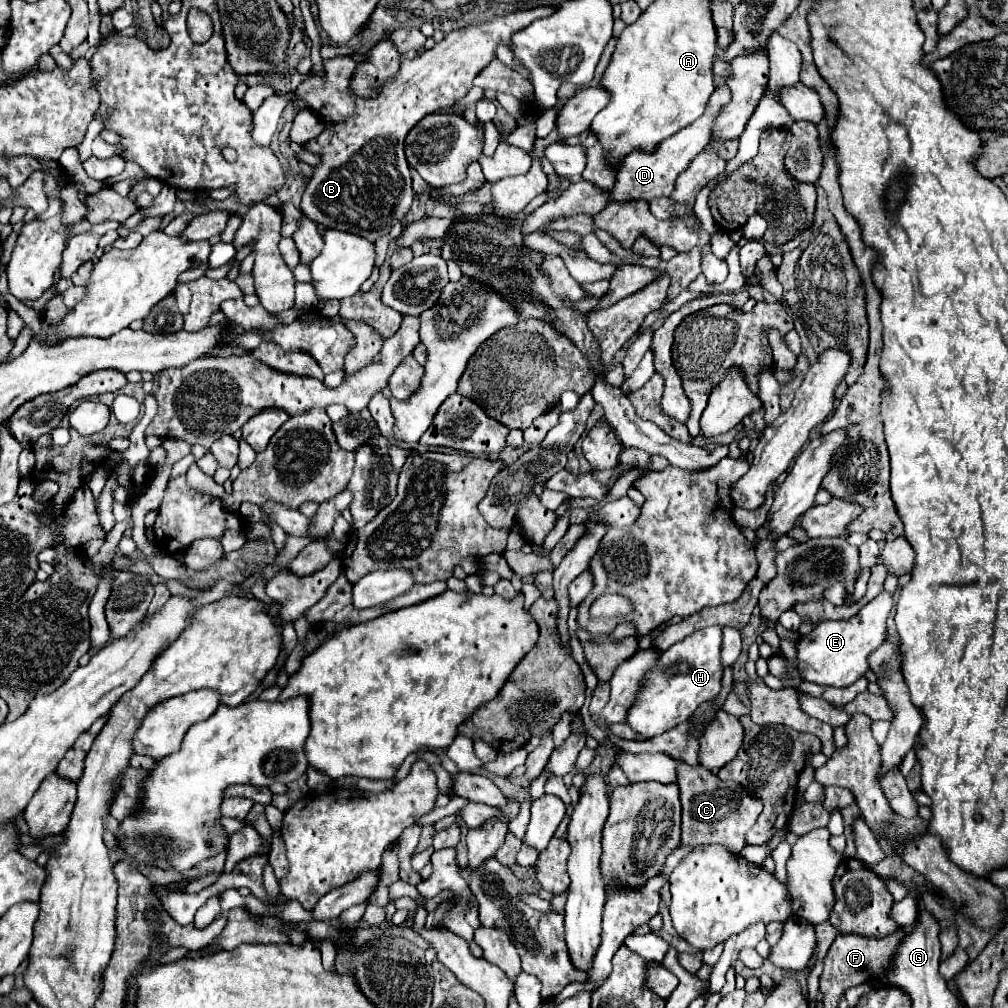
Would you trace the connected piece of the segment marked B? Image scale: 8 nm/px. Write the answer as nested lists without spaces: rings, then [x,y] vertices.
[[[535,7],[455,29],[441,43],[435,43],[433,49],[423,51],[415,59],[401,55],[399,73],[389,77],[375,97],[367,99],[351,93],[349,81],[357,67],[353,57],[325,59],[325,75],[303,81],[295,91],[325,125],[321,135],[305,145],[309,153],[319,155],[319,165],[313,167],[311,181],[301,199],[303,215],[327,229],[359,233],[359,237],[367,237],[371,243],[389,235],[391,227],[411,211],[415,199],[409,165],[403,153],[407,133],[427,113],[449,109],[463,99],[469,93],[475,75],[495,59],[497,43],[509,47],[515,31],[525,29],[535,19],[547,17],[553,11],[555,7]]]

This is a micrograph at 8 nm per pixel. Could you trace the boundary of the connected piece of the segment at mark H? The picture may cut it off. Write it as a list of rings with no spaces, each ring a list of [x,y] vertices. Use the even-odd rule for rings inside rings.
[[[717,625],[701,629],[701,631],[685,637],[683,641],[671,645],[667,651],[663,651],[657,659],[657,665],[643,675],[641,689],[635,695],[635,701],[627,711],[629,727],[635,733],[639,733],[641,739],[653,739],[653,737],[677,727],[679,723],[687,721],[691,717],[691,713],[699,707],[699,703],[715,699],[721,691],[723,669],[721,669],[721,659],[719,657],[721,657],[721,627],[717,627]]]

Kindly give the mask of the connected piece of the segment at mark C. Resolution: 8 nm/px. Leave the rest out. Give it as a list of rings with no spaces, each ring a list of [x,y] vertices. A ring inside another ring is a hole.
[[[677,761],[677,777],[683,805],[683,825],[681,825],[681,845],[697,847],[719,843],[729,851],[739,853],[747,841],[745,833],[755,825],[763,805],[757,797],[751,797],[743,785],[735,781],[721,781],[717,775],[707,771],[703,765],[689,767],[683,761]]]

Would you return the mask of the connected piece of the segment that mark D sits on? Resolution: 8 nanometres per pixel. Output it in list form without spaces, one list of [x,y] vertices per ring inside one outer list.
[[[719,85],[709,99],[705,115],[699,121],[691,123],[683,131],[679,131],[673,137],[669,137],[667,141],[663,141],[655,153],[635,151],[635,153],[627,155],[623,161],[623,167],[617,173],[615,185],[611,189],[611,201],[633,201],[633,199],[649,201],[653,197],[669,197],[679,173],[683,173],[689,167],[689,163],[709,145],[711,125],[719,113],[719,109],[723,109],[723,105],[727,105],[727,101],[731,101],[731,91],[725,85]]]

